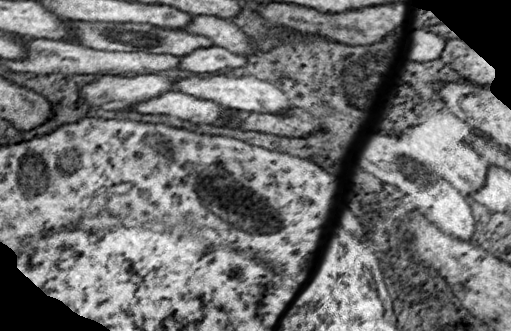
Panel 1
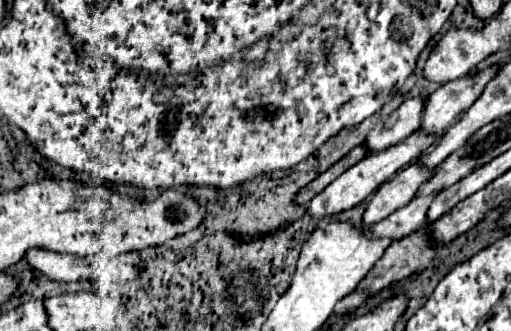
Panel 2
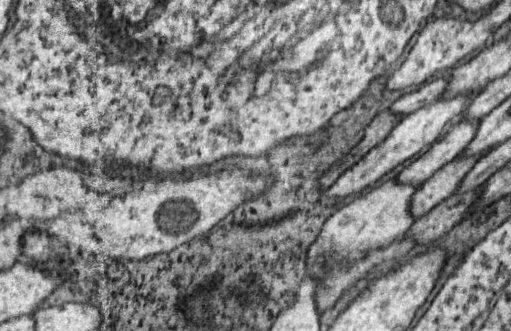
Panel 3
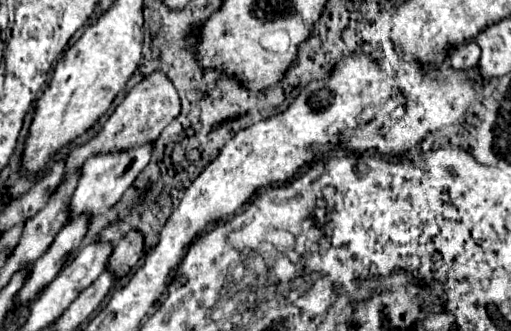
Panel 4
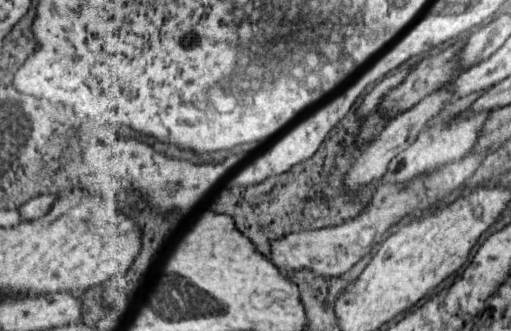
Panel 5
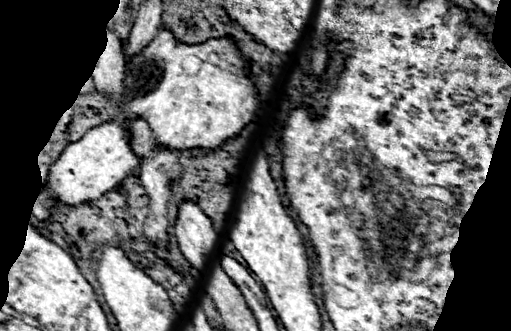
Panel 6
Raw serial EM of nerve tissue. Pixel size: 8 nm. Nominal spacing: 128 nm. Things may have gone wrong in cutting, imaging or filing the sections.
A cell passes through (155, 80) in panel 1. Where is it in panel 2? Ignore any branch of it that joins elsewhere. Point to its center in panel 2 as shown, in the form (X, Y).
(443, 106)

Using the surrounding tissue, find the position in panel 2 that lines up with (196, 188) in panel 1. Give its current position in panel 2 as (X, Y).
(300, 104)

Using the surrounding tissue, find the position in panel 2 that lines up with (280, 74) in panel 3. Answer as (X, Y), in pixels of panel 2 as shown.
(283, 75)

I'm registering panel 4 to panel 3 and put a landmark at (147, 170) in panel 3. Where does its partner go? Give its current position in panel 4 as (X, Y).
(360, 135)

